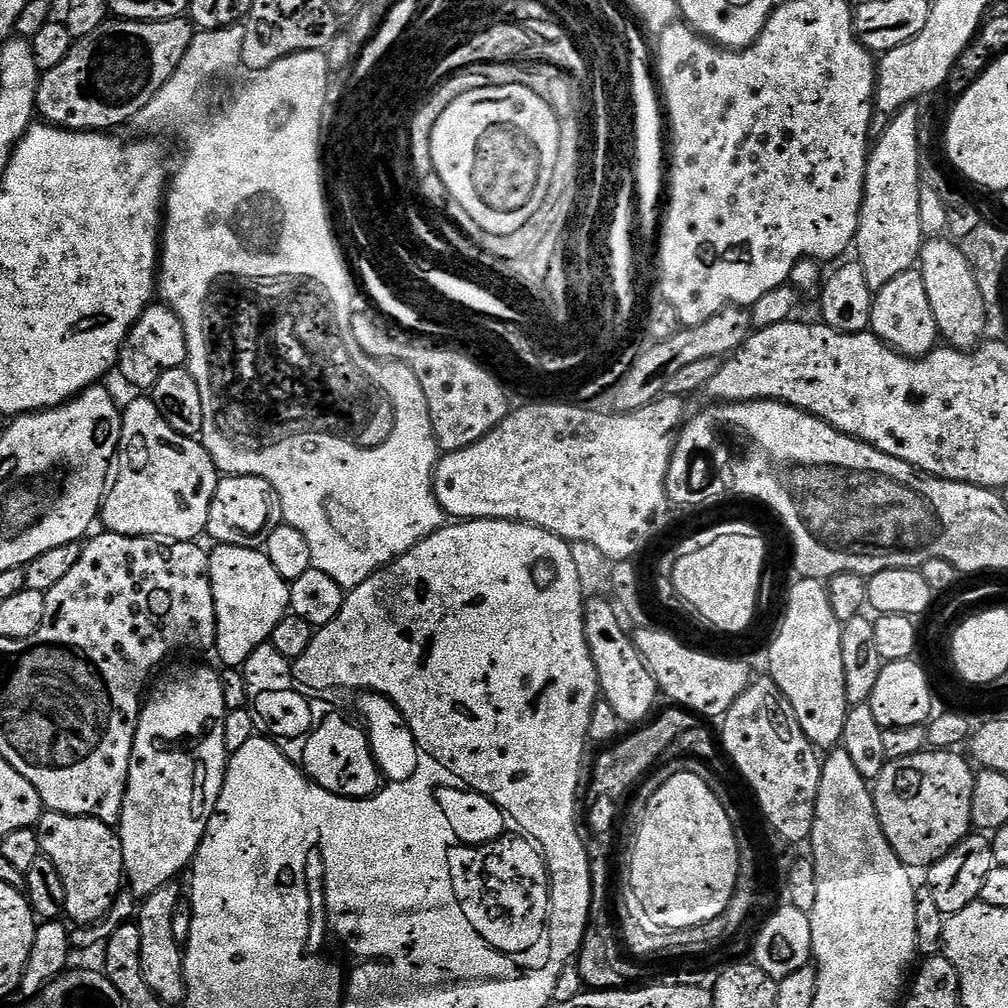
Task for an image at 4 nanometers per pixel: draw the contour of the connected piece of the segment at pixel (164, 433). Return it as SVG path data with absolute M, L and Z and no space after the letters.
M140 394L123 409L122 438L118 453L118 471L111 481L100 508L100 520L107 531L127 536L155 536L165 542L177 540L199 541L208 530L210 502L221 473L199 439L178 434L147 395Z

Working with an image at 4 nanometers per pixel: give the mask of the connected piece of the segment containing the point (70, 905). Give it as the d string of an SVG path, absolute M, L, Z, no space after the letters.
M45 811L38 831L41 853L54 862L62 877L62 886L66 886L64 916L76 926L96 925L114 906L126 884L122 842L117 829L89 816Z

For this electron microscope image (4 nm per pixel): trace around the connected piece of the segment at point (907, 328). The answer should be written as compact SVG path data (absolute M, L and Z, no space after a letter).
M919 270L898 274L894 282L886 282L886 286L879 288L872 302L870 331L888 347L896 349L901 356L919 358L927 356L937 347L941 339L938 322L934 318L934 310L930 310L926 282L922 282Z

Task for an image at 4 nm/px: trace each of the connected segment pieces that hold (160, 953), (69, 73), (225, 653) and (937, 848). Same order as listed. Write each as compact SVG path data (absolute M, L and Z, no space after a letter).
M179 883L162 886L153 896L143 897L138 908L138 923L142 934L142 962L144 977L150 982L150 990L158 994L168 1005L180 1006L188 999L188 983L184 977L182 946L174 938L174 910L182 898Z
M175 16L169 20L109 19L108 23L103 24L98 30L94 30L94 34L75 41L70 50L70 54L66 54L66 58L62 58L62 62L58 62L58 66L54 66L49 72L45 72L39 77L34 101L35 107L38 109L39 119L50 124L55 124L58 128L71 128L73 132L83 132L85 130L116 130L119 124L124 124L127 120L133 119L135 121L139 117L141 110L162 90L162 86L166 86L166 82L170 82L170 78L178 70L182 58L186 58L186 50L190 50L190 42L192 41L193 35L194 25L191 19L185 18L184 16Z
M216 544L213 549L208 552L208 561L216 610L214 652L220 655L224 668L243 669L246 658L258 646L269 643L274 626L289 615L290 584L270 566L270 558L260 548Z
M925 750L910 758L889 760L874 781L876 817L894 854L909 869L927 869L969 835L976 777L973 765L960 754L956 750Z

